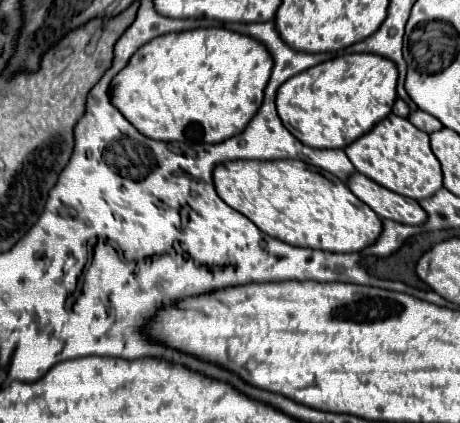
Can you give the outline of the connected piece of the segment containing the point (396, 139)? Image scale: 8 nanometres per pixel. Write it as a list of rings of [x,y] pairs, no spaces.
[[[388,114],[368,134],[364,134],[356,142],[348,144],[344,148],[344,152],[358,172],[366,174],[374,182],[378,182],[380,186],[384,186],[396,194],[402,194],[402,196],[408,196],[414,200],[422,200],[422,198],[436,194],[442,188],[440,162],[434,156],[434,152],[430,150],[428,134],[424,134],[422,130],[412,126],[402,116]]]

